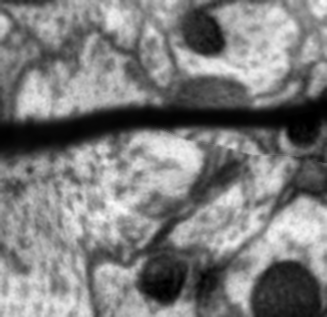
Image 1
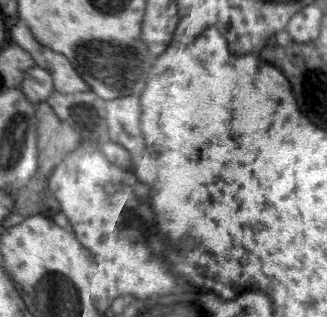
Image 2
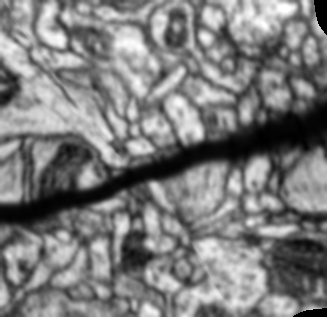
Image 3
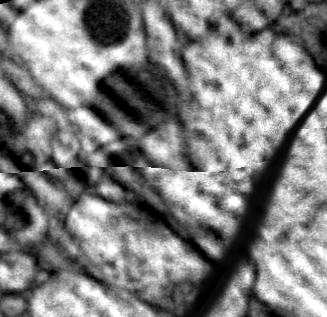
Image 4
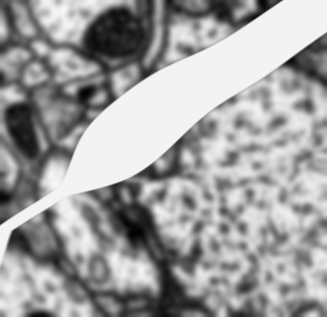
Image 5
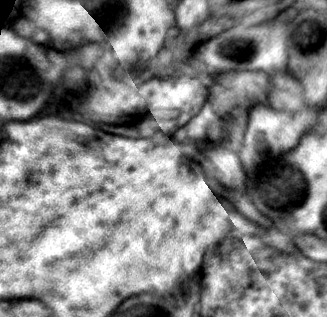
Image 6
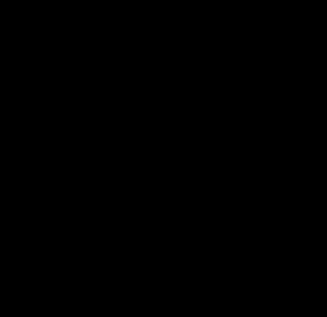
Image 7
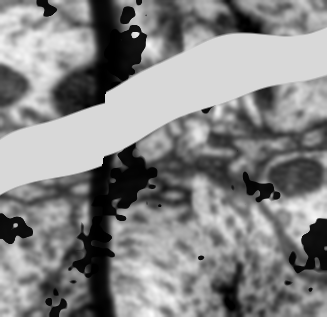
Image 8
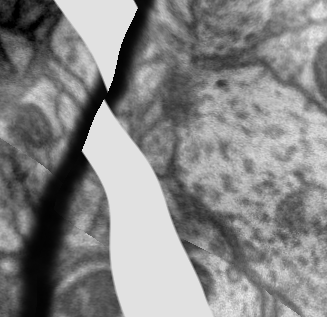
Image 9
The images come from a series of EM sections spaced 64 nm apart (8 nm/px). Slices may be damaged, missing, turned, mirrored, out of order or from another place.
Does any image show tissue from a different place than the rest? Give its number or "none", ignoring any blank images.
3

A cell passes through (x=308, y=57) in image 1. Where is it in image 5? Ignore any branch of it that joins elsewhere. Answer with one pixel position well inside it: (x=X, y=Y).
(x=22, y=25)

